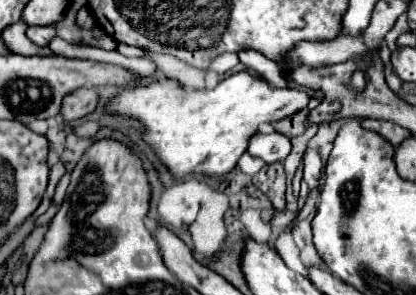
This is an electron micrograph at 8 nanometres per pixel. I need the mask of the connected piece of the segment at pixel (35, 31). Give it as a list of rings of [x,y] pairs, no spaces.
[[[29,27],[27,29],[27,37],[39,45],[39,47],[45,47],[53,37],[55,37],[55,29],[53,27]]]

